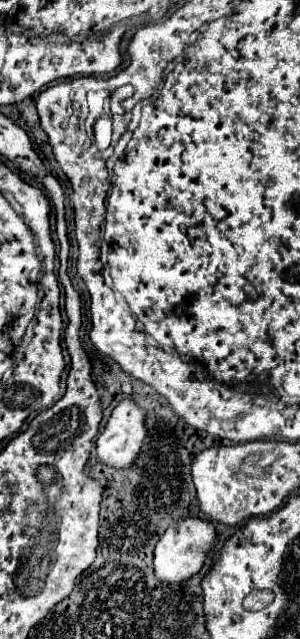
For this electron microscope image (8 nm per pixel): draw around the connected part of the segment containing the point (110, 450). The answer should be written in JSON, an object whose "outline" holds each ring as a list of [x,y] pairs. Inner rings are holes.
{"outline":[[[131,384],[123,386],[123,402],[115,406],[103,434],[97,438],[97,458],[103,464],[129,470],[145,442],[145,412],[131,398]]]}

